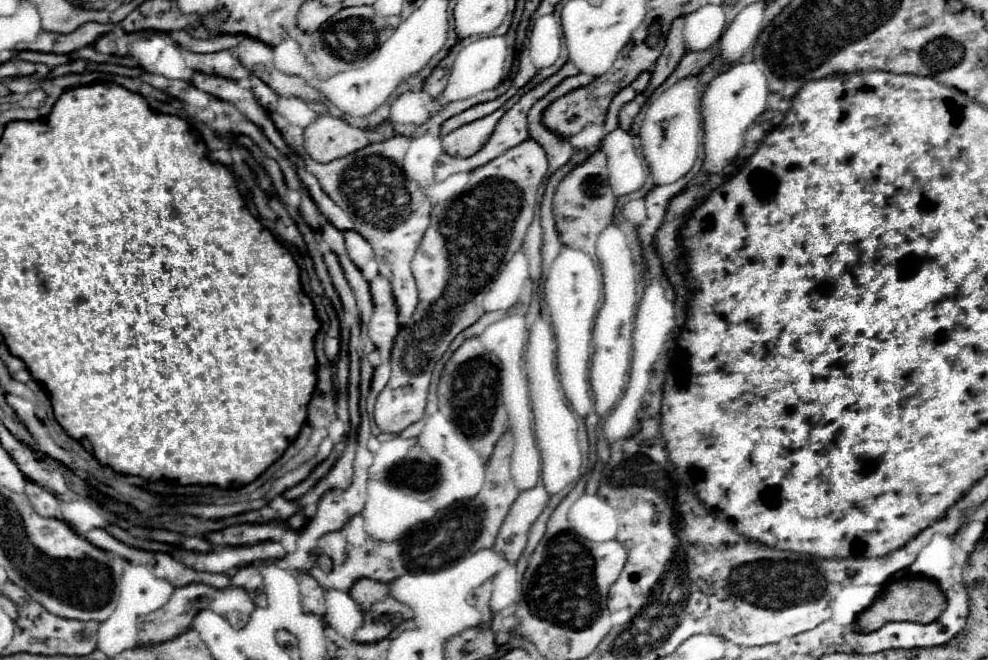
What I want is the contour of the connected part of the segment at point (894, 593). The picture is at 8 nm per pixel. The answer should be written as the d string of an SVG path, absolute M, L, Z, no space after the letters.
M907 577L901 581L893 581L885 587L881 597L861 613L857 619L857 631L873 633L879 631L889 621L913 621L913 623L933 623L941 611L945 609L945 595L939 585L927 577Z

